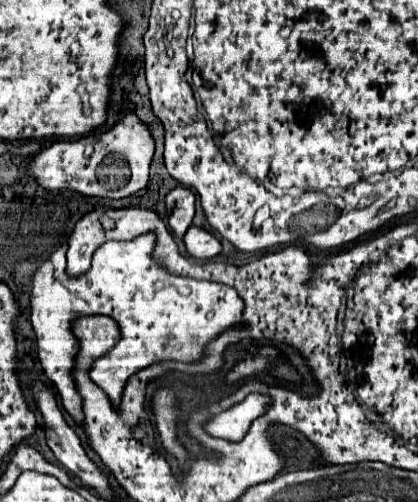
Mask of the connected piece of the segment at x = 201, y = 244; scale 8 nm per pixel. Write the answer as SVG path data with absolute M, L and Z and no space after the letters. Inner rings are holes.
M191 226L187 230L187 234L183 236L183 242L189 256L193 256L195 260L211 260L221 252L219 240L211 232L197 226Z

